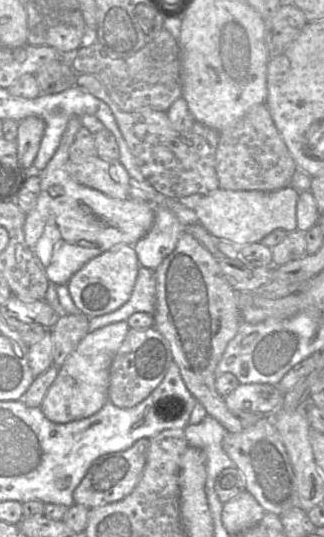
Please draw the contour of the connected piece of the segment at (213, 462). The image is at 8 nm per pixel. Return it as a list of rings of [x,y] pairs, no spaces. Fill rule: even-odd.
[[[207,415],[198,424],[188,424],[184,435],[189,446],[200,449],[206,457],[205,493],[209,505],[215,512],[214,493],[217,475],[225,468],[235,467],[222,447],[222,440],[228,431],[213,417]]]

